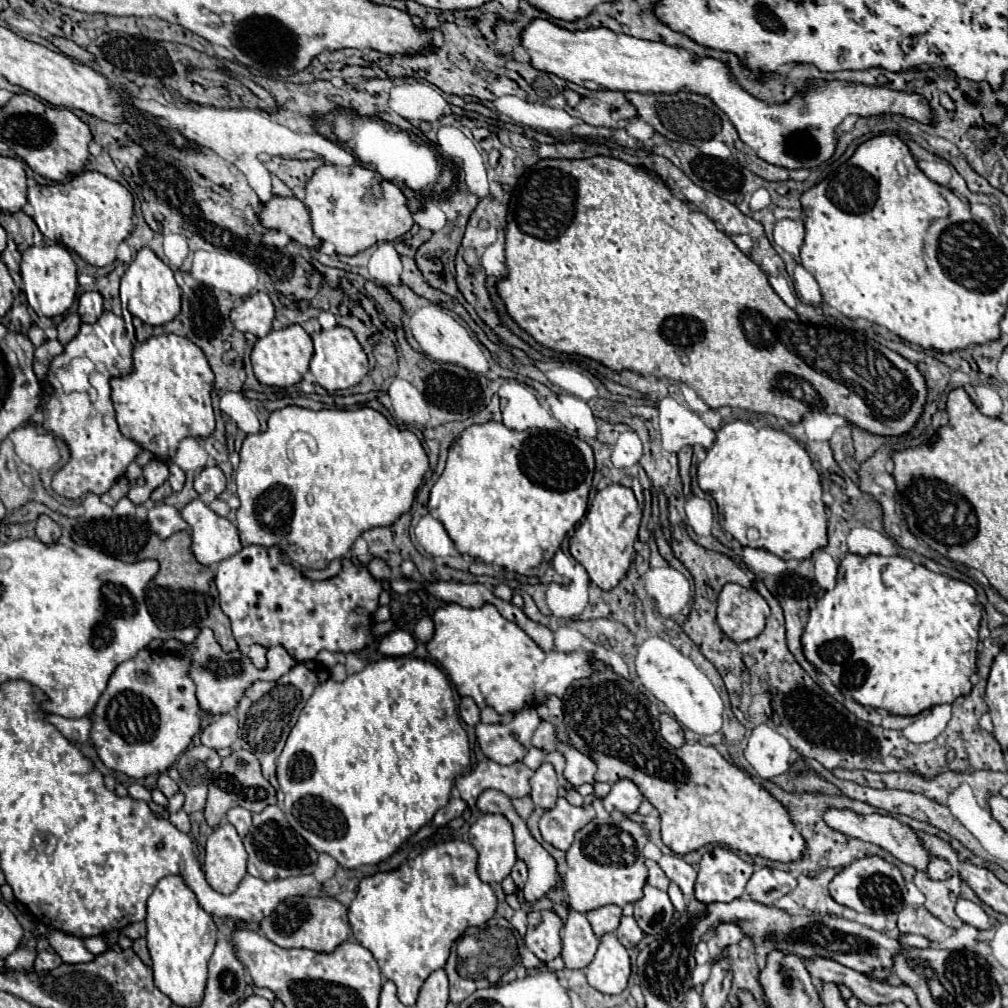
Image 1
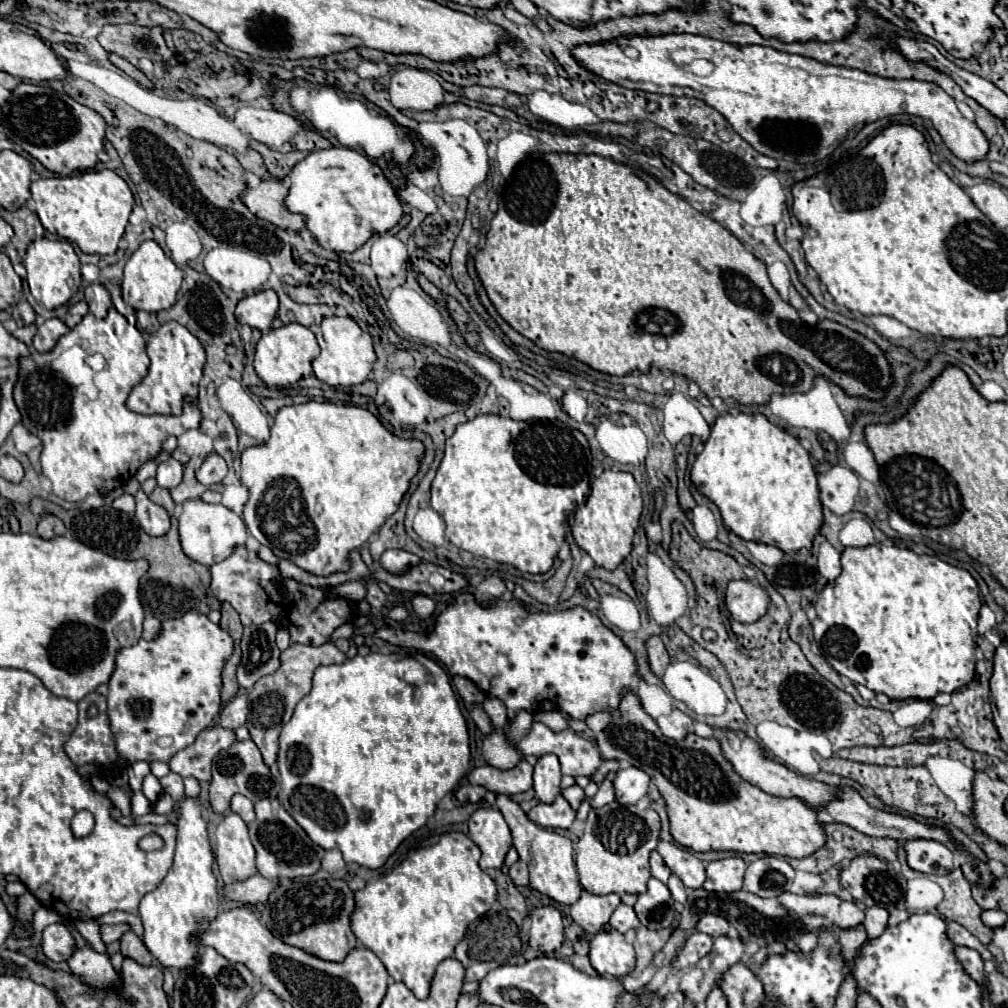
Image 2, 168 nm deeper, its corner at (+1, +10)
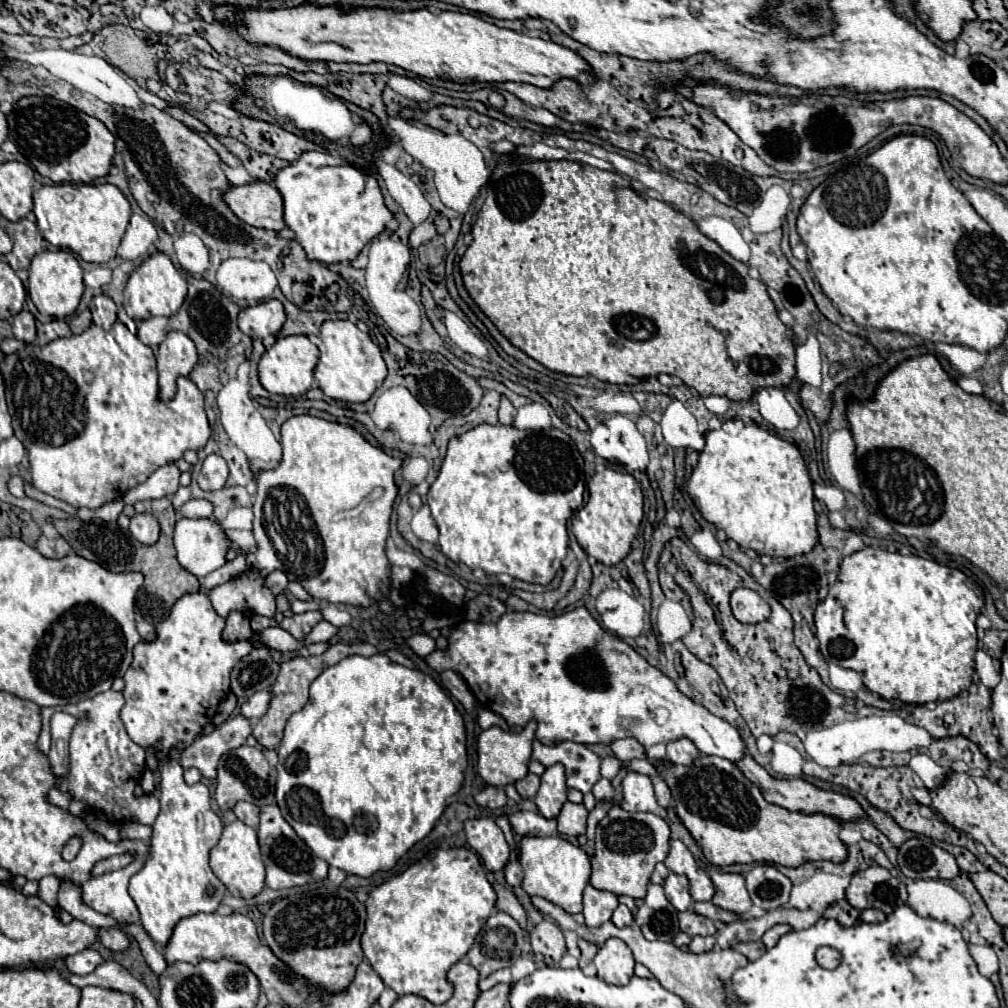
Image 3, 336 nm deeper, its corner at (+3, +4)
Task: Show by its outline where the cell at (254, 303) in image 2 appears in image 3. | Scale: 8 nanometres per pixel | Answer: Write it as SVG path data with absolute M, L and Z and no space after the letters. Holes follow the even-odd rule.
M280 300L260 302L248 306L238 314L238 326L250 338L266 338L268 334L278 334L286 320Z

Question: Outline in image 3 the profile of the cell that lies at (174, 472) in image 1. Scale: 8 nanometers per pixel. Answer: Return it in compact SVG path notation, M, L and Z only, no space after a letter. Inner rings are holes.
M166 464L162 468L158 468L156 472L152 472L148 476L146 482L138 484L136 488L128 490L124 494L124 502L126 504L134 504L138 500L154 500L154 498L164 498L164 496L172 496L178 486L180 486L180 470L176 464Z

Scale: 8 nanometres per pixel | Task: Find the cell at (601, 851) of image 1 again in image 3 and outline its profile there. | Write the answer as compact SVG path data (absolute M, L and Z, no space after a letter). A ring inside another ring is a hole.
M612 806L608 814L596 826L594 854L590 856L592 874L590 884L596 890L606 890L616 896L644 898L650 884L650 876L658 862L664 862L670 842L670 828L664 818L650 812L626 812L620 806Z

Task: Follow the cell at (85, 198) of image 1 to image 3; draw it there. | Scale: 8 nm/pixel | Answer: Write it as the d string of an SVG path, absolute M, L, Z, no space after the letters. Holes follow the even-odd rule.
M54 184L40 186L34 190L34 210L40 234L58 248L68 248L76 252L82 260L102 264L116 256L116 248L124 236L124 230L130 220L130 202L122 190L114 184Z

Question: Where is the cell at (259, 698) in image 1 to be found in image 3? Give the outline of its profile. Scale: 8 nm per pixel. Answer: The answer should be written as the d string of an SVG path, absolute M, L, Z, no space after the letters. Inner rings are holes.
M360 642L357 644L334 644L330 646L322 656L294 656L292 660L286 660L282 662L282 668L280 668L280 674L276 678L276 682L272 684L272 700L270 700L270 706L268 706L268 712L254 724L254 730L252 730L252 736L258 740L258 744L262 744L266 750L276 750L280 740L282 740L282 732L286 728L286 722L288 718L298 712L306 702L308 702L308 688L310 688L310 682L326 668L326 666L332 666L332 664L338 664L342 658L346 656L352 656L352 654L359 654L365 657L370 657L374 654L378 654L376 648L366 642Z

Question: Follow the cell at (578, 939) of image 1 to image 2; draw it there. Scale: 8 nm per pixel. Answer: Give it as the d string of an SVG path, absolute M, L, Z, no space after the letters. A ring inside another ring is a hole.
M498 794L496 800L500 812L504 814L508 826L512 828L512 838L514 838L514 848L520 854L520 860L524 860L530 868L530 888L538 890L540 894L550 896L558 904L574 904L580 898L580 882L578 882L578 872L576 872L576 862L574 862L574 846L572 840L566 836L560 836L554 830L542 828L528 820L528 816L522 812L522 808L510 800L504 794Z

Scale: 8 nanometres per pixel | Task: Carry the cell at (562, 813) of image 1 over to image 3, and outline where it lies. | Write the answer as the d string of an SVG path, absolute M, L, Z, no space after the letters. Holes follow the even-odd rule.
M516 812L508 820L520 836L552 836L558 828L556 818L548 820L538 812Z

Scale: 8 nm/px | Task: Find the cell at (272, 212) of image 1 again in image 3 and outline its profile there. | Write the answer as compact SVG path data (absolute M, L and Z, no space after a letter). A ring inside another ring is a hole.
M252 182L232 186L224 194L230 210L250 226L280 232L286 228L282 214L282 196L272 182Z

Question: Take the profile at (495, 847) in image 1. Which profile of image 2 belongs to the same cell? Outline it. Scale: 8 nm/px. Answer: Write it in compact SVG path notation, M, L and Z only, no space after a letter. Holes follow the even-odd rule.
M480 808L470 820L470 838L482 850L480 868L500 868L504 864L504 856L512 846L510 828L498 808Z

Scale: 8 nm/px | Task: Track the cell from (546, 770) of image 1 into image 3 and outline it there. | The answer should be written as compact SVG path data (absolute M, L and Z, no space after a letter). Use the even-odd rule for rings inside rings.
M562 764L546 768L546 772L540 778L540 790L534 802L544 818L554 818L560 812L562 804L566 802L566 780Z

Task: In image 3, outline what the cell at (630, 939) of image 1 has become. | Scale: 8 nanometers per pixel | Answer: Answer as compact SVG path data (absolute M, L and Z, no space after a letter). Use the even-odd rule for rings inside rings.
M618 904L618 908L616 908L614 914L612 914L612 922L614 922L614 926L618 926L618 928L630 926L630 924L632 924L632 912L630 912L624 904Z

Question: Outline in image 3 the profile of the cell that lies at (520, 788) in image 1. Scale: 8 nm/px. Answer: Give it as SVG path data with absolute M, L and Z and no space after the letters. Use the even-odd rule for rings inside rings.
M528 774L526 778L518 780L514 786L522 798L534 798L534 794L538 792L538 786L540 786L540 778L536 774Z

